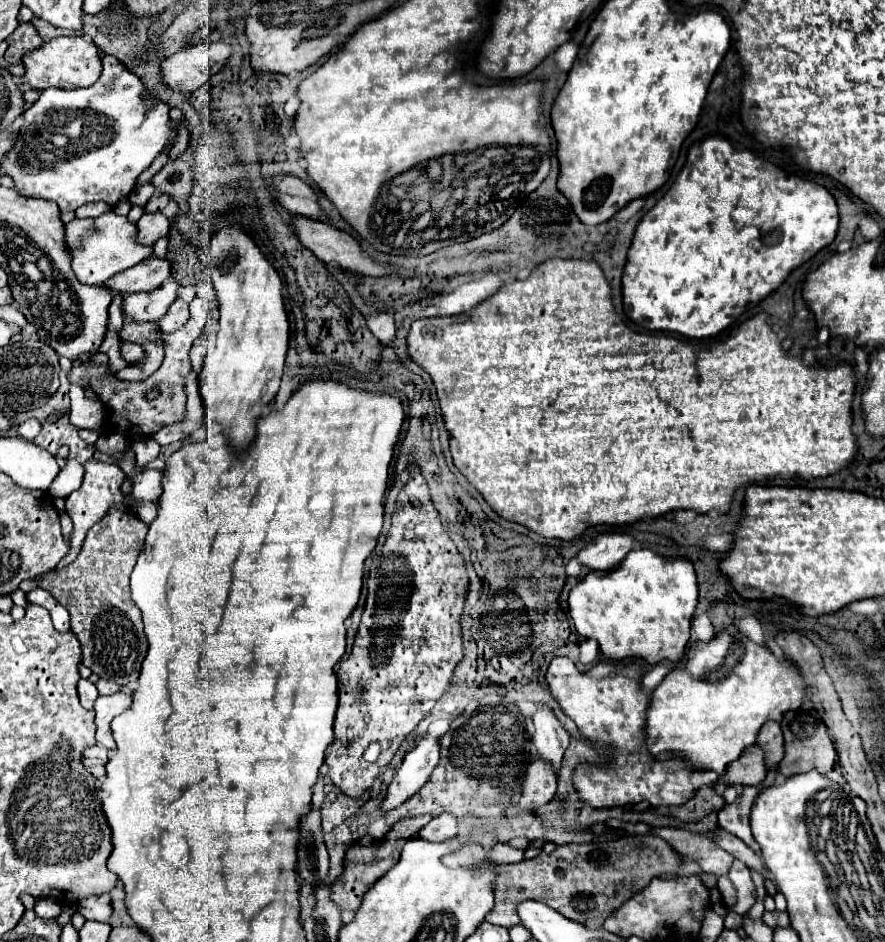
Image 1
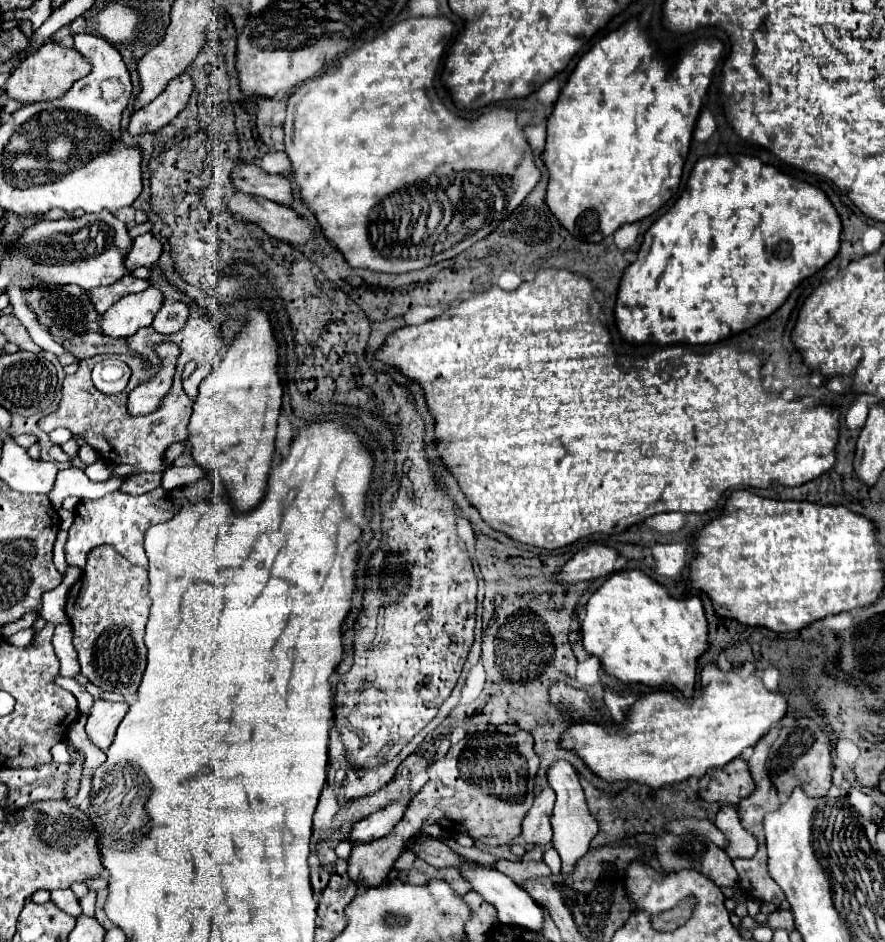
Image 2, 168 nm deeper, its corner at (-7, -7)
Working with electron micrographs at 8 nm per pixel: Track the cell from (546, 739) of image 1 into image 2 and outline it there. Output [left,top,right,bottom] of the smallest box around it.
[547,762,599,872]

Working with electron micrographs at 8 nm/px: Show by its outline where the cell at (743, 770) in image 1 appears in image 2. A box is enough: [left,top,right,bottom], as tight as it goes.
[699,758,755,804]

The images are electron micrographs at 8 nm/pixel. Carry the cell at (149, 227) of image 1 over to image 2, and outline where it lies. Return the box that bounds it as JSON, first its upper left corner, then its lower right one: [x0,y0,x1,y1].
[125,232,161,272]

